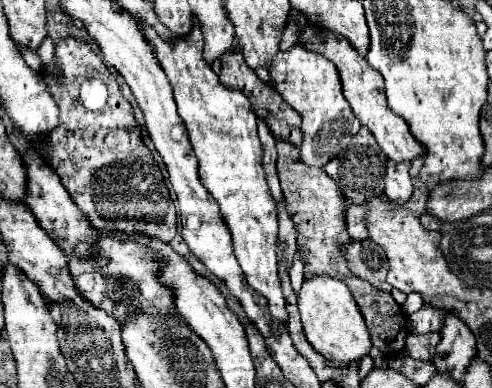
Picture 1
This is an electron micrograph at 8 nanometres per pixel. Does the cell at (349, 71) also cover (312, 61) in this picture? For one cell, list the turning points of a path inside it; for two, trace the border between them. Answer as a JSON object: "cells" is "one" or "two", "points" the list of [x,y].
{"cells":"two","points":[[299,41],[303,41],[309,49],[319,52],[336,65],[340,73],[340,80],[342,80],[344,96],[352,107],[352,111]]}

